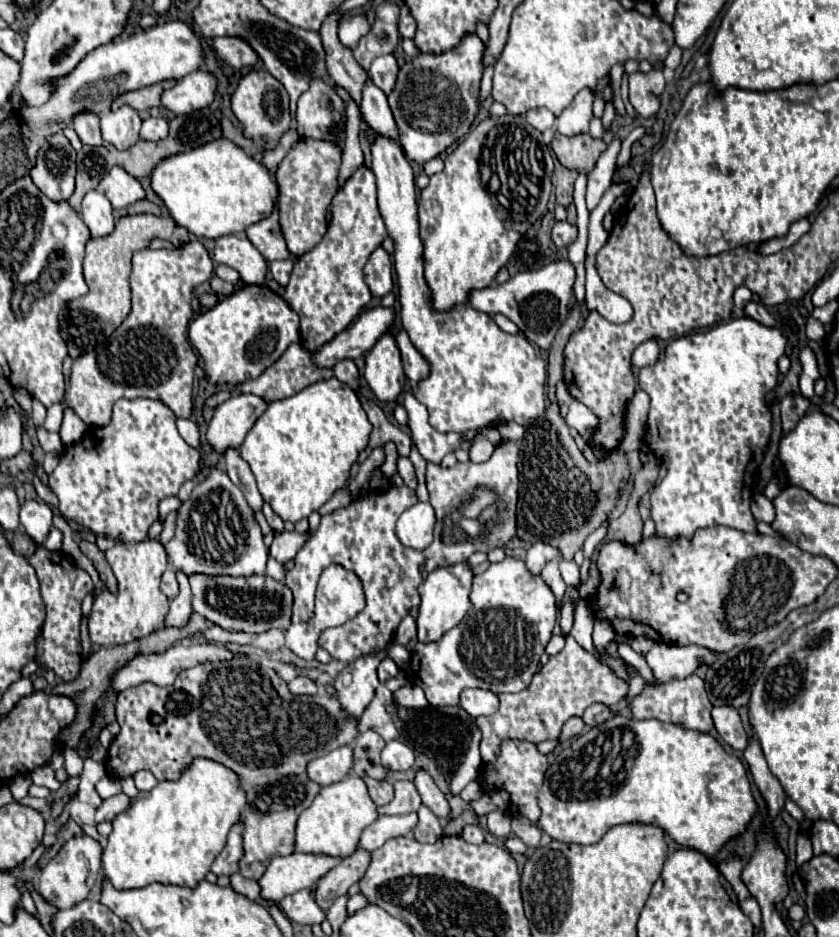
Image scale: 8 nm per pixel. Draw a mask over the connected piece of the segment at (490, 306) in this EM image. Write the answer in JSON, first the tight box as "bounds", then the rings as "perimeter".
{"bounds":[469,260,577,350],"perimeter":[[[553,260],[551,264],[539,270],[519,272],[501,286],[489,286],[485,290],[471,292],[469,304],[475,306],[475,310],[481,310],[489,316],[497,312],[505,314],[519,326],[519,330],[527,336],[529,342],[537,344],[539,348],[549,350],[557,330],[561,328],[561,324],[565,322],[569,314],[575,278],[577,274],[575,274],[575,266],[571,264],[571,260]]]}

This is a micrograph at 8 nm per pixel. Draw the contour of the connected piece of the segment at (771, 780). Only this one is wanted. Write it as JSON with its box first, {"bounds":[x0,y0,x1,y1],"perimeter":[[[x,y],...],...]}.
{"bounds":[745,738,785,816],"perimeter":[[[753,738],[749,742],[749,746],[745,748],[745,760],[749,764],[749,770],[753,774],[753,780],[757,784],[757,788],[761,790],[765,802],[767,802],[767,808],[769,808],[769,816],[777,816],[777,812],[783,808],[785,804],[785,790],[783,786],[779,784],[779,780],[771,774],[767,762],[765,762],[765,756],[763,756],[763,750],[759,746],[759,740]]]}

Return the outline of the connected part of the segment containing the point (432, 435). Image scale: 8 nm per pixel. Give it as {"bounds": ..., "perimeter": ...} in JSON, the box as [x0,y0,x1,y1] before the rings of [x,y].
{"bounds":[405,394,471,464],"perimeter":[[[407,394],[405,396],[405,410],[409,414],[409,430],[411,430],[411,438],[419,450],[419,454],[431,462],[431,464],[441,464],[443,456],[453,452],[455,448],[463,446],[469,448],[471,442],[463,440],[461,434],[455,432],[437,432],[429,420],[427,420],[427,408],[413,396]]]}

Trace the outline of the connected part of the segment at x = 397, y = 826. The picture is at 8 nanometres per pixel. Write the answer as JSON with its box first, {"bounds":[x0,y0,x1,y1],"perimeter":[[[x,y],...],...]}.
{"bounds":[357,814,417,852],"perimeter":[[[405,814],[405,816],[379,816],[371,826],[367,826],[359,838],[357,850],[373,852],[381,848],[389,838],[405,836],[409,830],[413,830],[417,824],[417,814]]]}

